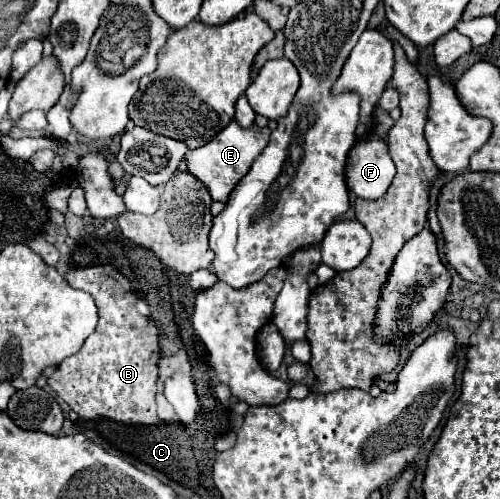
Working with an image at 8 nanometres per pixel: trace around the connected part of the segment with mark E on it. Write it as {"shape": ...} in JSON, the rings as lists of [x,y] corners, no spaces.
{"shape":[[[231,121],[213,141],[209,141],[207,145],[203,145],[199,149],[187,151],[185,171],[191,173],[195,179],[203,181],[203,185],[207,185],[213,201],[223,201],[225,203],[229,199],[229,193],[233,191],[233,187],[251,169],[257,155],[269,143],[269,135],[271,135],[269,127],[251,125],[251,127],[243,129],[243,127],[237,125],[237,121]]]}

